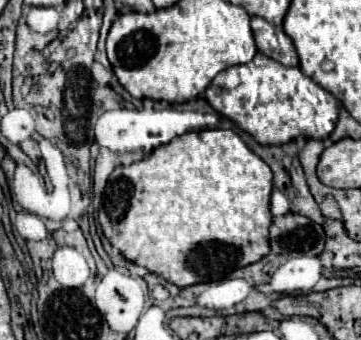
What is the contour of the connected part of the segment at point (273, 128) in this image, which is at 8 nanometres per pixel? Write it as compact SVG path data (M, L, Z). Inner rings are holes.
M261 52L249 64L231 66L217 74L205 90L205 98L213 110L233 120L259 144L285 144L299 134L305 138L325 140L339 118L339 104L333 94L305 76L301 68L283 66Z

